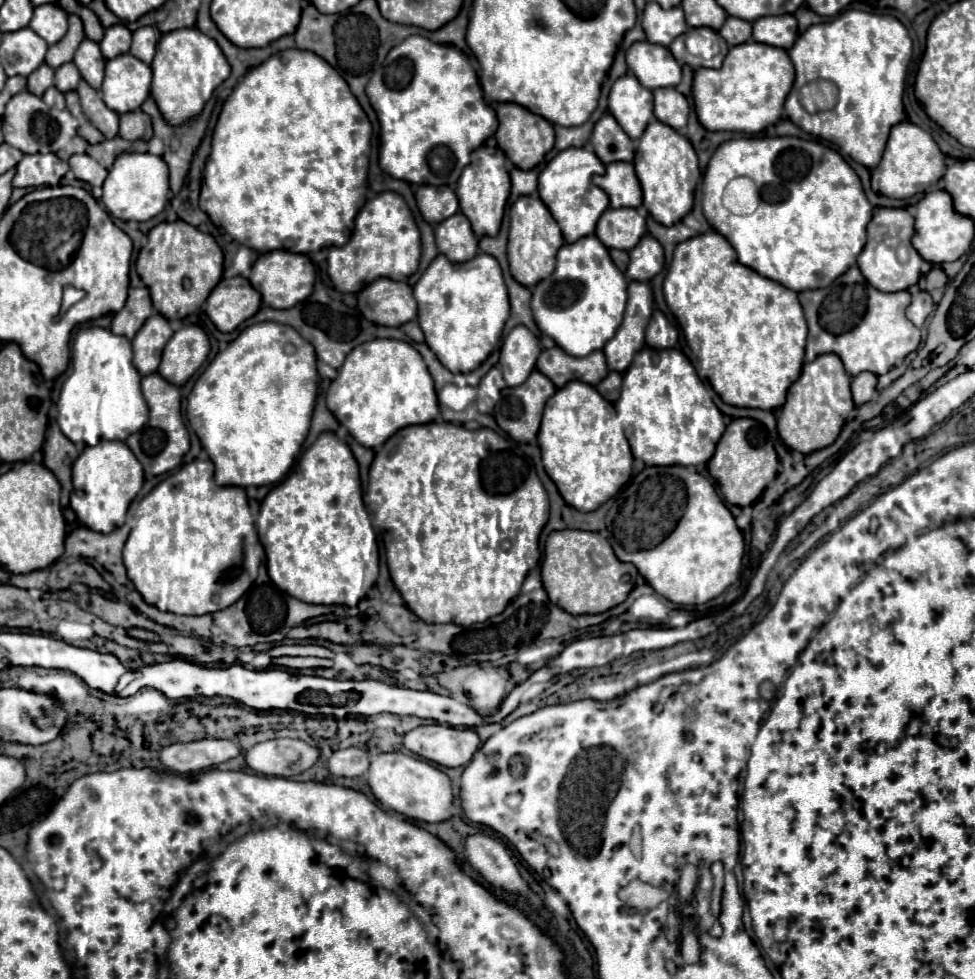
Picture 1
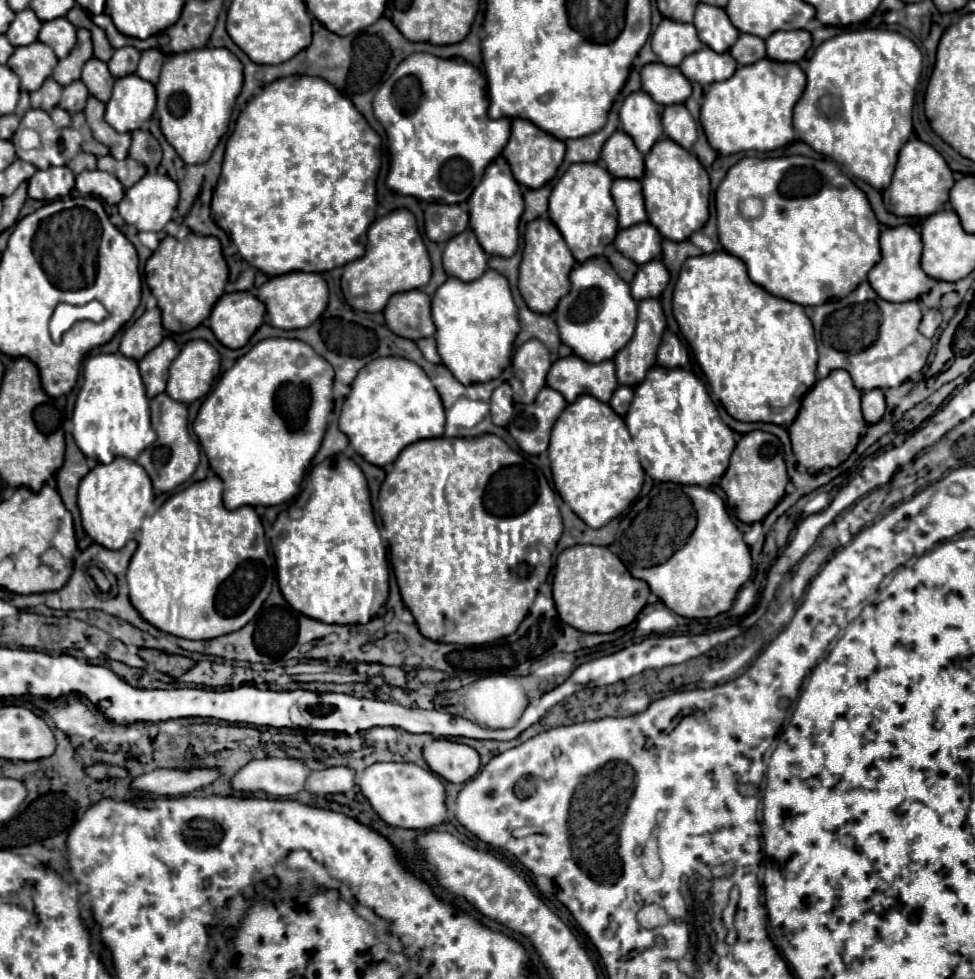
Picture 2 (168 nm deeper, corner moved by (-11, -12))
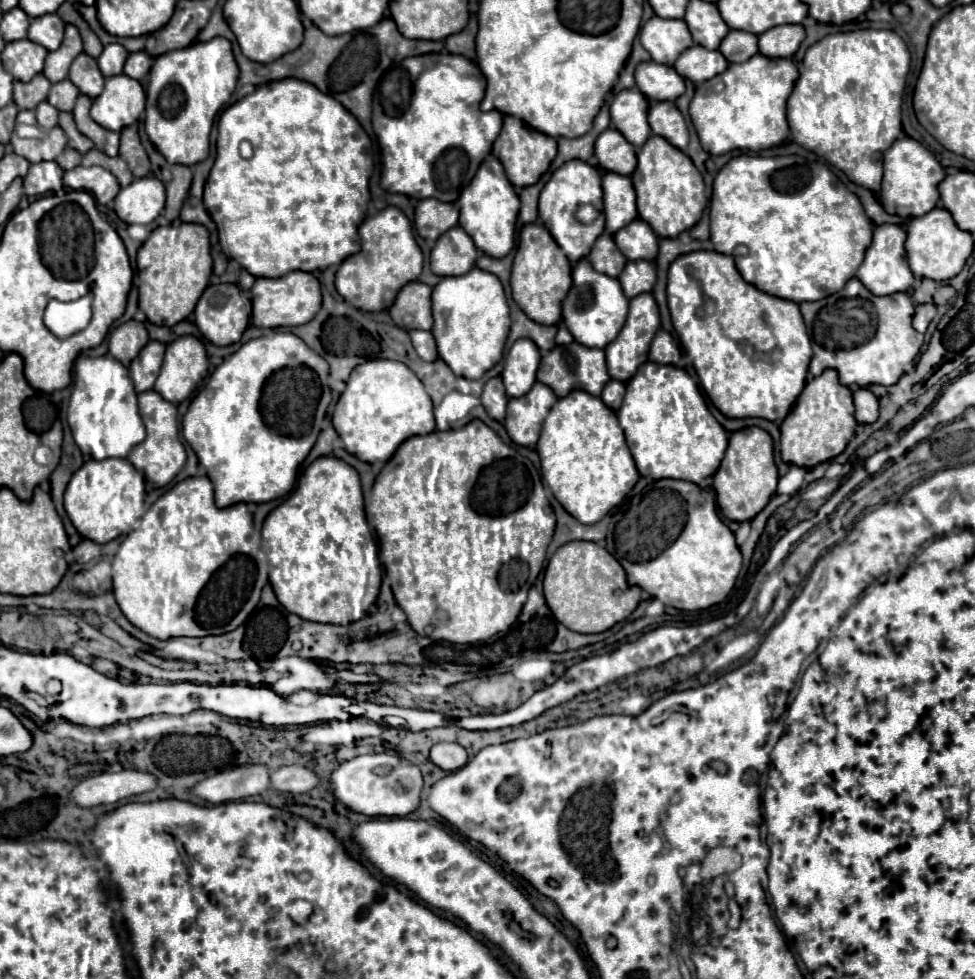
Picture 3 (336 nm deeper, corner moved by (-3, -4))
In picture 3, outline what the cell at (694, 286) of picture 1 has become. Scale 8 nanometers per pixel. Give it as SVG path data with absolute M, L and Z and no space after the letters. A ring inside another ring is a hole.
M694 251L680 255L668 269L668 307L680 345L692 359L700 385L726 417L782 421L790 413L804 383L807 383L812 359L810 336L794 301L772 297L754 285L746 285L732 257L718 251Z

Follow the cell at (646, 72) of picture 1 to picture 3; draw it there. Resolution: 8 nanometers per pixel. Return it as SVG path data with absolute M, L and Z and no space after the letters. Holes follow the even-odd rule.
M656 61L636 67L636 85L648 99L656 101L674 101L684 93L684 79L672 67Z

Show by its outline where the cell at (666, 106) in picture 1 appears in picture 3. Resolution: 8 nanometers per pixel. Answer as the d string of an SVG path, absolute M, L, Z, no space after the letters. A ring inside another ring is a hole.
M656 101L650 105L648 123L652 131L676 145L678 149L686 149L688 145L688 129L682 113L672 101Z

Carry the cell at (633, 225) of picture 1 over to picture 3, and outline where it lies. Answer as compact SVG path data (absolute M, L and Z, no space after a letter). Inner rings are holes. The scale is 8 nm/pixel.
M636 219L626 227L622 227L620 231L616 231L614 241L618 249L624 253L624 257L630 261L636 259L654 261L658 253L658 237L650 229L650 225L644 223L642 219Z

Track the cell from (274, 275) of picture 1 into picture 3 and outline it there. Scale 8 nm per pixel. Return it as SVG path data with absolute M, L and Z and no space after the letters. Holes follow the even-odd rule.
M290 271L288 275L266 279L256 279L254 287L250 289L254 313L252 323L258 327L292 327L292 325L304 325L308 323L320 309L322 295L320 295L320 283L312 273L306 271Z

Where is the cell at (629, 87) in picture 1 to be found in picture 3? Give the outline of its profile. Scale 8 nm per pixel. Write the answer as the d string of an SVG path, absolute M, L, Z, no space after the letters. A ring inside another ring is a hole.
M622 89L610 105L610 127L616 127L624 137L640 147L650 137L648 125L648 99L640 89Z

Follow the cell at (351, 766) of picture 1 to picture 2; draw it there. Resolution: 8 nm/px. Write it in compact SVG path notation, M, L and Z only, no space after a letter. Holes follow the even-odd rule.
M330 767L322 771L312 771L304 785L306 791L314 795L328 795L328 793L346 793L354 787L356 773L348 767Z

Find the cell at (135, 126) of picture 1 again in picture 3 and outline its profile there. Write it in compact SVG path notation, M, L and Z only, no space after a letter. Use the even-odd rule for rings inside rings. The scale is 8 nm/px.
M130 125L130 127L124 127L120 131L120 155L126 159L130 171L134 173L134 177L146 177L150 175L150 159L140 143L140 137L138 137L138 127L136 125Z

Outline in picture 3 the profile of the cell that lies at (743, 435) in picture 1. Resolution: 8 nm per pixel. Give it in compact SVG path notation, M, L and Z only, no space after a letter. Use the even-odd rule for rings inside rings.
M746 427L730 435L726 457L714 475L714 489L720 511L732 521L750 521L774 495L778 485L778 467L774 463L772 437L760 427Z

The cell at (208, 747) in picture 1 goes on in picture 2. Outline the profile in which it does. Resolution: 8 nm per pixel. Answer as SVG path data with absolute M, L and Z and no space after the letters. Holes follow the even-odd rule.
M156 769L136 777L128 789L150 793L156 797L180 797L212 783L216 777L218 777L216 769L190 769L190 771Z

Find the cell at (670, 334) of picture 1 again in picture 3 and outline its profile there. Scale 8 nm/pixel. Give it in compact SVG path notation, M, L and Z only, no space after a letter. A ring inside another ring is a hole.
M664 329L656 333L648 354L650 361L656 363L666 363L666 365L678 365L682 359L682 351L678 342Z

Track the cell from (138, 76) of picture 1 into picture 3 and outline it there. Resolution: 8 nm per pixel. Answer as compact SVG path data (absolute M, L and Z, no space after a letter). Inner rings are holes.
M122 73L106 79L102 95L92 101L90 117L104 129L120 131L142 117L144 105L146 93L142 85Z

